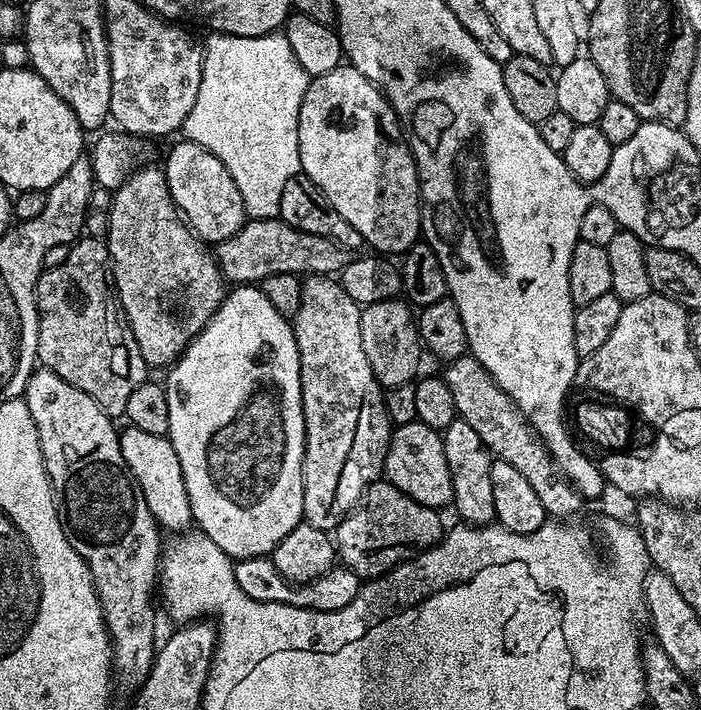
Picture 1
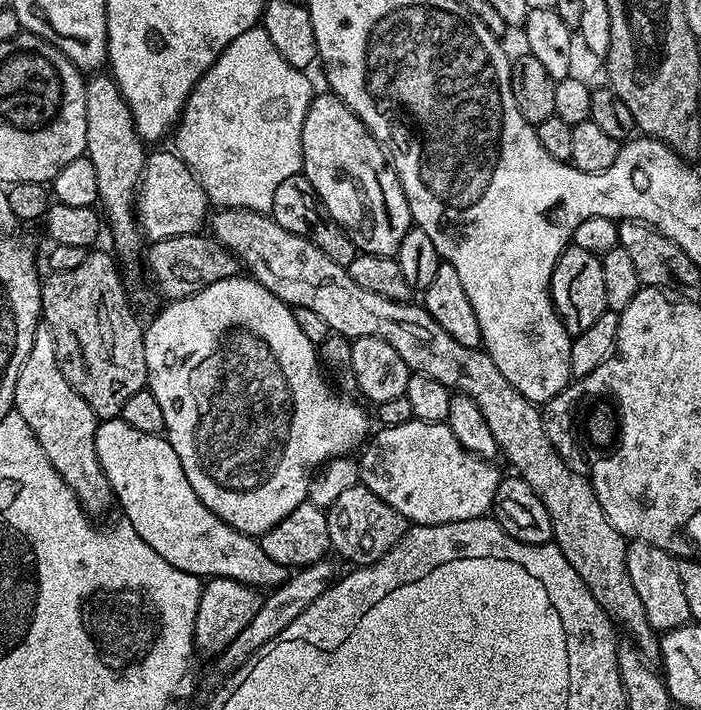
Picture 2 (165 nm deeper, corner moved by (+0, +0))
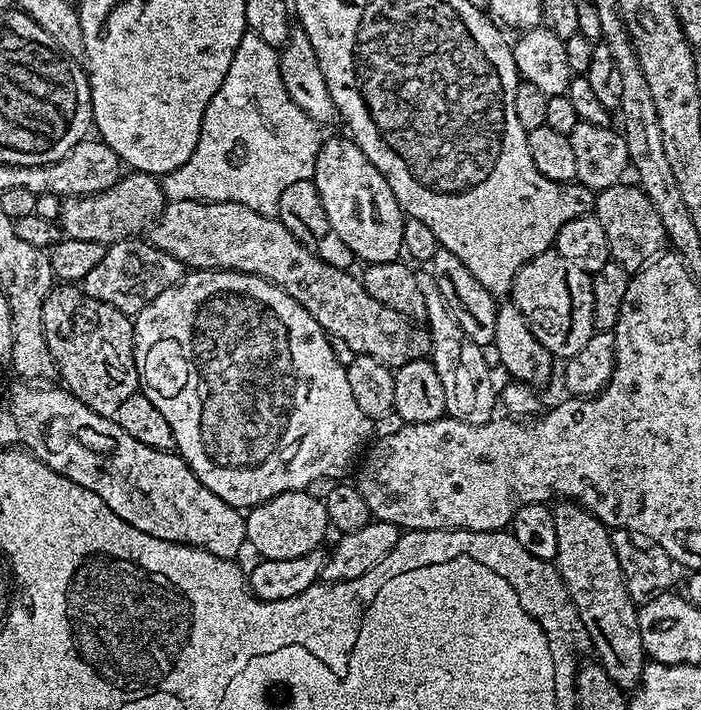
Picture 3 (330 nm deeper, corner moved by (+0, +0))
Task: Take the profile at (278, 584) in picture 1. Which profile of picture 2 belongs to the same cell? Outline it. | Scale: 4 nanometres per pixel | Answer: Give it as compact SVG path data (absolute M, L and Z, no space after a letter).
M119 418L100 420L96 425L94 446L98 450L98 462L112 487L115 503L124 511L123 519L142 538L142 542L146 542L150 550L162 554L162 558L166 558L170 566L178 566L178 570L191 578L221 576L234 582L249 584L257 590L277 588L288 579L289 569L274 562L274 558L270 558L270 554L262 550L257 537L248 536L222 522L222 518L218 518L218 514L211 512L198 498L198 494L194 494L194 486L190 486L178 462L178 454L174 454L174 446L170 446L163 435L142 434L142 430L134 430L134 426Z

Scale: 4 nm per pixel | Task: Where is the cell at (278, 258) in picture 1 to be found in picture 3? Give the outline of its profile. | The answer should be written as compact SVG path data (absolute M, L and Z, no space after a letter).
M140 238L119 240L117 244L105 247L102 262L98 262L98 266L86 274L82 291L90 298L106 302L134 318L149 302L158 298L158 294L170 290L170 286L183 280L185 275L186 265L153 244Z

